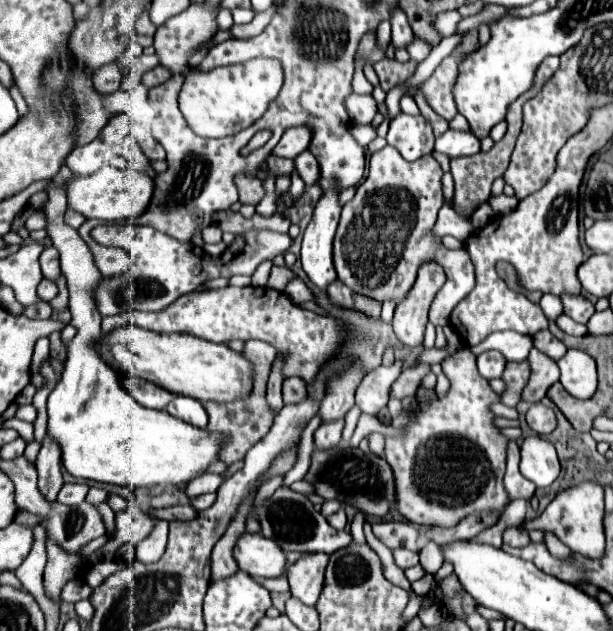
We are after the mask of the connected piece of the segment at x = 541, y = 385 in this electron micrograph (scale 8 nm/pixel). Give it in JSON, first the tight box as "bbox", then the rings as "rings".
{"bbox":[522,348,560,402],"rings":[[[532,348],[528,356],[530,364],[530,380],[522,390],[522,400],[526,402],[540,402],[546,396],[546,390],[558,382],[560,370],[550,356],[544,356],[540,350]]]}

